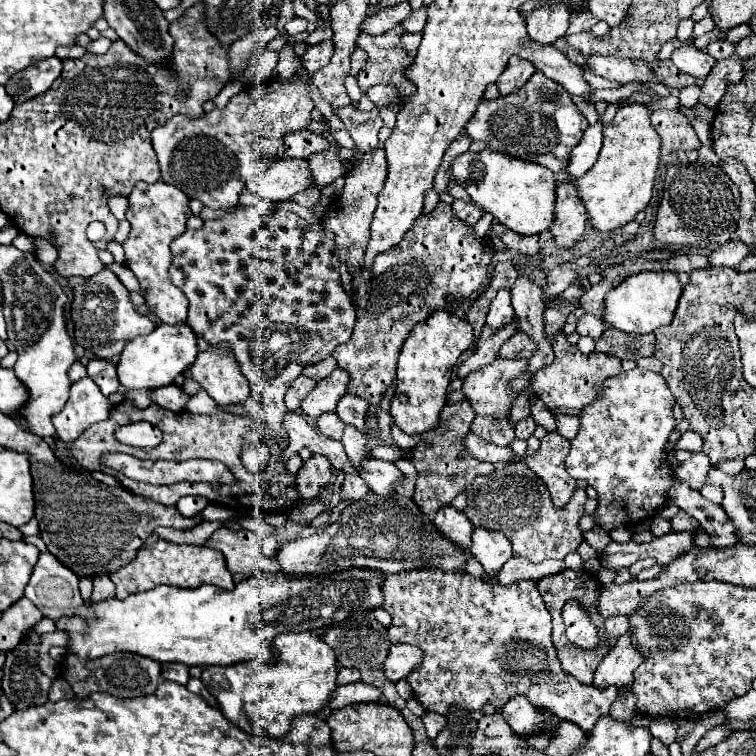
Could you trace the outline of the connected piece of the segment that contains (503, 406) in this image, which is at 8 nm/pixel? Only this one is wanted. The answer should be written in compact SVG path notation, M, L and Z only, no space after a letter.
M496 358L484 370L468 374L462 392L476 414L500 416L510 414L514 398L506 394L506 384L524 372L526 360Z

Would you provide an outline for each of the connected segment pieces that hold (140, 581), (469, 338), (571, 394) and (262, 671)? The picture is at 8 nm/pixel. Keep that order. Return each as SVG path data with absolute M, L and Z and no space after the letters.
M156 542L148 548L140 548L136 562L112 574L112 582L116 584L116 598L126 598L136 592L146 592L160 584L176 586L176 588L198 588L202 584L216 584L224 590L234 588L232 574L224 566L224 558L220 552L204 548L204 546L170 544L170 542Z
M436 310L432 318L416 324L402 344L398 370L396 370L396 394L392 398L390 414L394 424L406 434L422 434L436 426L436 418L446 404L446 390L450 384L452 370L462 352L466 352L474 342L474 332L468 320L458 318L452 312Z
M558 332L552 340L554 350L554 362L542 370L538 370L532 378L532 394L546 402L548 410L552 414L572 414L578 416L580 410L592 402L592 398L600 396L600 386L604 384L604 378L610 378L612 374L620 374L620 360L616 356L606 356L600 352L582 354L578 346L570 344L566 340L564 332Z
M288 632L274 638L274 658L268 664L250 660L232 666L208 666L202 670L202 682L216 698L220 712L240 730L256 736L280 738L288 732L288 724L296 714L318 714L326 708L330 694L336 690L336 656L334 650L312 632Z

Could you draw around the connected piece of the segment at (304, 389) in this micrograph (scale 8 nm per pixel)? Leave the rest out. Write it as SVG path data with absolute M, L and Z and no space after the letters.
M298 376L298 378L290 384L290 388L288 388L288 392L286 392L286 398L284 398L284 400L286 400L286 408L292 410L292 412L298 410L302 398L304 398L306 394L310 394L310 390L314 390L314 386L316 386L316 380Z

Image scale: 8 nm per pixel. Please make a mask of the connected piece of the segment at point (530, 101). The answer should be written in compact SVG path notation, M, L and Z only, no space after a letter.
M530 78L524 90L514 92L508 98L492 102L482 100L476 114L468 122L466 132L472 140L482 140L492 150L536 162L554 174L560 174L568 162L570 150L582 140L588 123L594 125L598 121L598 112L594 108L592 94L570 98L570 94L550 78L544 78L544 92L538 90L542 90L542 80Z

